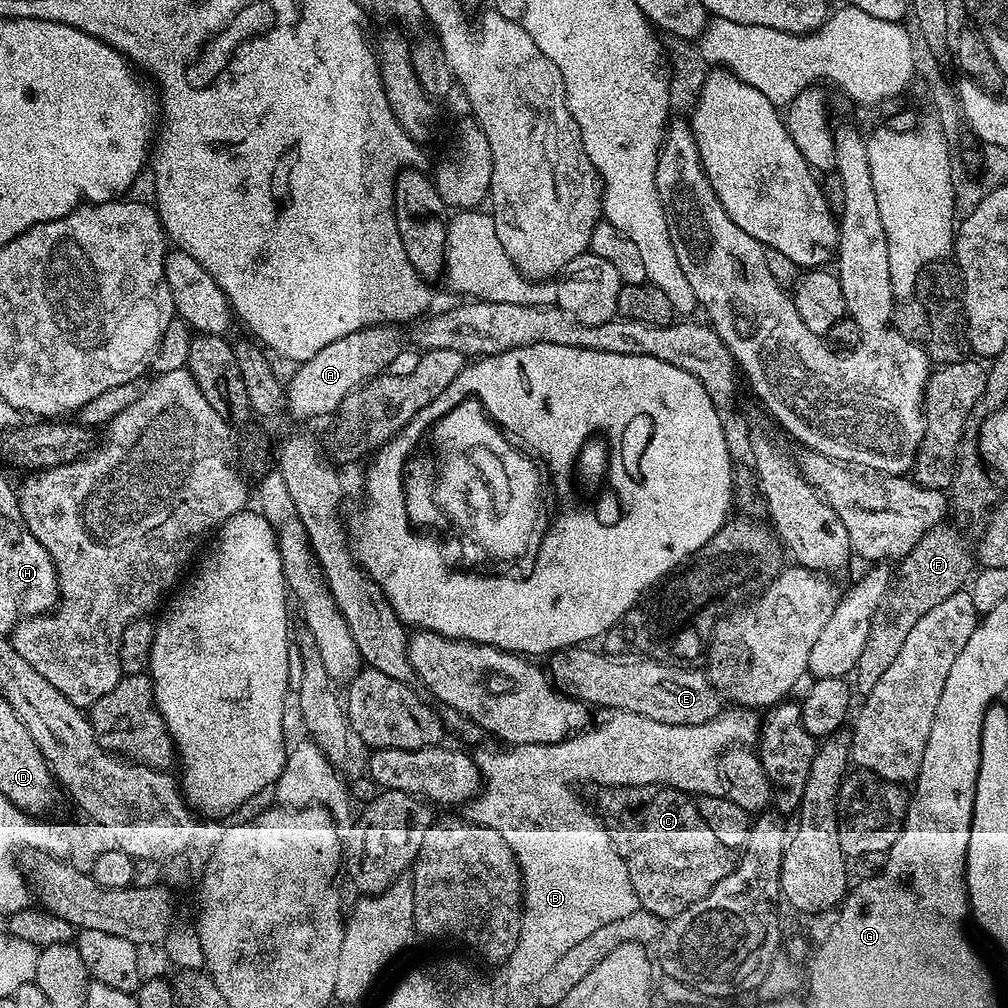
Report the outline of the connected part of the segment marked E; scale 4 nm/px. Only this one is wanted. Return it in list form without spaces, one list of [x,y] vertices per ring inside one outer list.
[[[592,646],[563,648],[561,652],[551,653],[548,662],[547,671],[557,688],[589,705],[601,704],[608,708],[604,710],[633,712],[667,724],[701,724],[713,720],[722,711],[722,697],[701,669],[699,672],[696,668],[683,668],[680,664],[663,664],[660,660],[651,660],[636,652],[595,652]]]

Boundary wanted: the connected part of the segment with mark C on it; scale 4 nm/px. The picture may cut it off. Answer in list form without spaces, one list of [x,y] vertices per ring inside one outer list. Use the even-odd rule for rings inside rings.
[[[658,783],[621,784],[604,786],[599,791],[600,797],[597,798],[595,807],[604,822],[604,827],[608,829],[613,848],[622,858],[622,862],[626,862],[630,882],[636,891],[637,905],[661,922],[675,921],[689,910],[695,909],[718,886],[718,882],[722,882],[722,878],[726,878],[732,872],[733,849],[718,842],[718,837],[711,832],[710,826],[702,818],[699,807],[693,801],[691,804],[688,801],[691,799],[677,788]]]

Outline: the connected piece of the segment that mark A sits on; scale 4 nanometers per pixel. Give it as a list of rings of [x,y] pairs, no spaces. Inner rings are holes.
[[[390,324],[363,328],[354,334],[346,334],[346,338],[330,342],[326,350],[318,350],[314,358],[303,361],[297,367],[300,369],[286,380],[286,408],[290,416],[292,414],[296,420],[308,420],[311,416],[335,413],[351,392],[374,377],[387,373],[390,362],[398,358],[401,348],[406,344],[398,329],[399,327]]]

